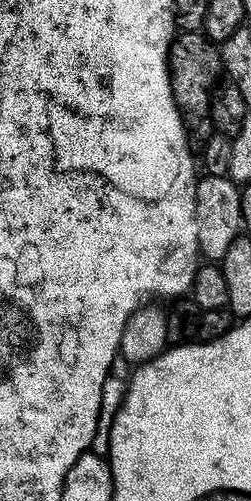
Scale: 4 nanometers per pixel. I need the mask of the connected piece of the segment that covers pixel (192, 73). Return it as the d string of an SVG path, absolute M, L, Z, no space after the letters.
M201 32L198 33L186 33L183 37L181 34L171 44L168 64L170 90L174 96L175 105L182 113L182 123L186 126L187 134L191 142L204 143L212 136L211 106L215 100L214 80L220 77L222 63L219 57L219 46Z

